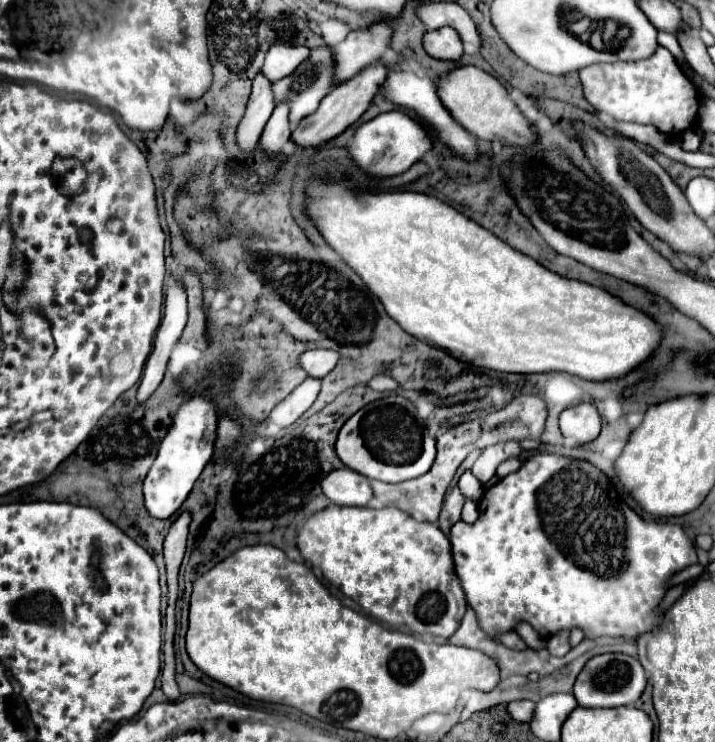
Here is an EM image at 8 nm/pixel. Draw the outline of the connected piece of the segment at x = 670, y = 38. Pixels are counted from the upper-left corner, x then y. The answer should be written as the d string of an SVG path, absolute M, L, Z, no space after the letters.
M658 32L658 42L660 42L660 46L664 46L664 48L668 48L670 52L672 52L672 56L682 64L682 66L688 66L688 62L686 62L686 58L682 56L682 46L678 44L678 38L674 36L674 34L666 34L666 32Z

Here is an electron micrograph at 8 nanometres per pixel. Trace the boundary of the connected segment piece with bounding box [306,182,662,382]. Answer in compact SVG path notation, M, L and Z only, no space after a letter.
M312 182L310 188L308 188L306 212L314 220L314 224L318 226L324 240L348 262L348 266L352 270L356 270L356 274L366 282L366 286L380 298L386 312L408 334L412 334L414 338L418 338L418 340L422 340L422 342L426 342L430 346L436 346L436 348L442 348L442 350L450 352L450 356L454 356L454 358L458 358L462 362L470 362L474 366L482 366L482 368L490 368L490 370L498 370L498 372L514 372L514 374L566 372L566 374L578 376L582 380L606 382L606 380L622 378L628 372L636 370L650 356L654 356L654 348L658 348L658 340L662 340L662 328L658 328L658 324L654 324L654 318L646 316L646 312L638 312L638 308L628 306L626 302L618 300L616 296L610 296L610 292L606 292L604 288L594 288L594 286L590 286L586 282L566 278L566 276L560 276L560 274L544 268L534 258L514 250L504 240L500 240L498 236L494 236L492 232L488 232L480 224L472 222L470 218L462 216L458 210L454 210L452 206L444 204L442 200L438 200L434 196L424 196L424 194L416 194L416 192L356 194L356 192L352 192L350 188L346 188L342 184Z

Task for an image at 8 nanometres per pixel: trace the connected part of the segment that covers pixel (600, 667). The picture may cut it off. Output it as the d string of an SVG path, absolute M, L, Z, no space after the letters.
M600 654L588 660L574 684L574 696L584 708L618 708L634 704L646 688L646 674L640 662L628 654Z

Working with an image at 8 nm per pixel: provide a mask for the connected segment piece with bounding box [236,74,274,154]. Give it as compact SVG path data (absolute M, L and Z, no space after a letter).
M258 74L252 82L252 94L248 98L246 112L236 130L236 144L244 154L256 150L258 138L264 130L264 124L272 116L272 110L274 110L274 102L270 92L270 82L262 74Z

